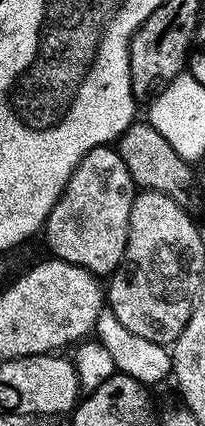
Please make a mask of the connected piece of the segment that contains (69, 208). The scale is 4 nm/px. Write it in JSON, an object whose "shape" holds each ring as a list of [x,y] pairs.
{"shape":[[[112,146],[90,150],[78,162],[70,182],[62,190],[58,202],[44,223],[42,237],[53,257],[84,268],[97,278],[111,277],[121,267],[124,252],[129,251],[128,227],[130,210],[138,195],[136,183],[119,151]]]}

